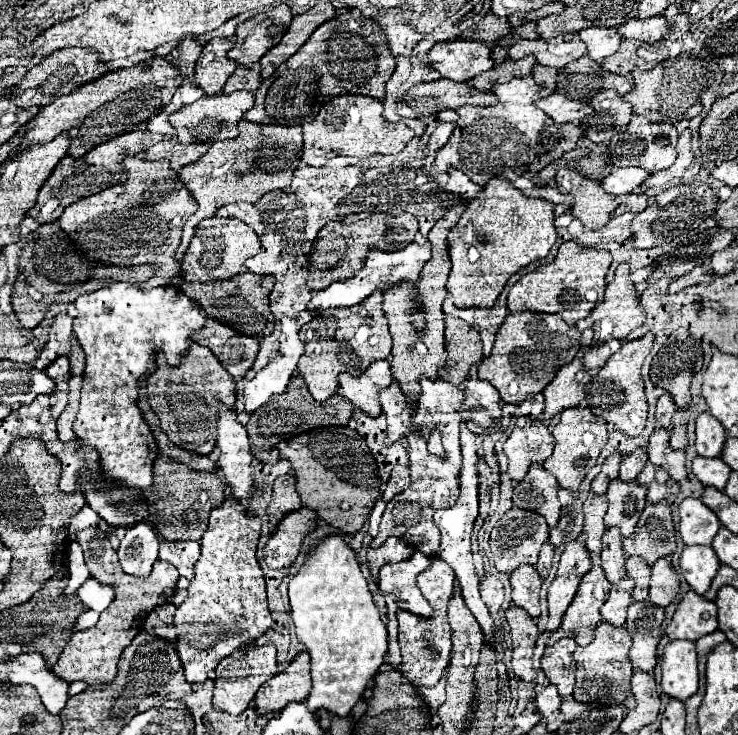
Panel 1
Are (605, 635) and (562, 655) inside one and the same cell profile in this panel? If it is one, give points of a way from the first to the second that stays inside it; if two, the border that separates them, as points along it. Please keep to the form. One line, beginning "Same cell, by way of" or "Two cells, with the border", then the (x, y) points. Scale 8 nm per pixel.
Two cells, with the border (572, 698), (573, 691), (575, 688), (575, 673), (577, 668), (577, 664), (574, 660), (573, 655), (575, 649), (577, 648), (577, 645)

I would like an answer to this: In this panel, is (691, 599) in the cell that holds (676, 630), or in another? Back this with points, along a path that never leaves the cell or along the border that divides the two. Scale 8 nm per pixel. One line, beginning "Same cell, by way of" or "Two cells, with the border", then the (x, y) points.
Same cell, by way of (678, 631)

